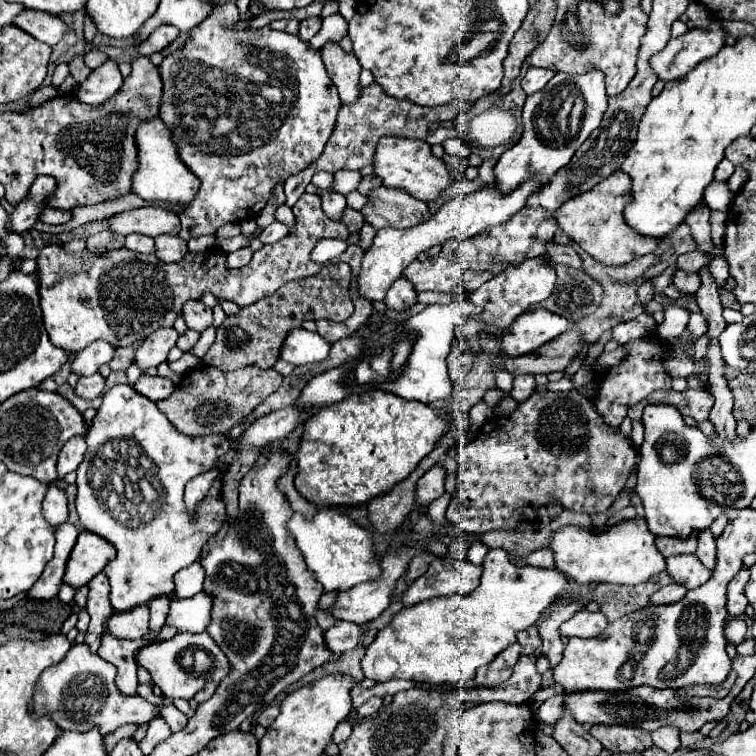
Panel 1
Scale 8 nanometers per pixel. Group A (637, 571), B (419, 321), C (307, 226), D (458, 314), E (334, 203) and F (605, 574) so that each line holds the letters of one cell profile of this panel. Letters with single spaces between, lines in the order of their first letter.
A F
B D
C
E

